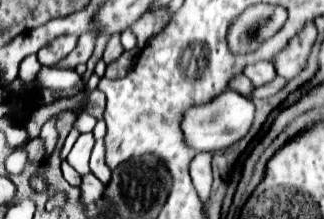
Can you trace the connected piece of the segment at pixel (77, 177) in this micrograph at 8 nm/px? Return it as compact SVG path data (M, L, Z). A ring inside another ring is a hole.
M63 162L63 176L71 186L77 186L77 188L81 186L81 174L69 162Z

